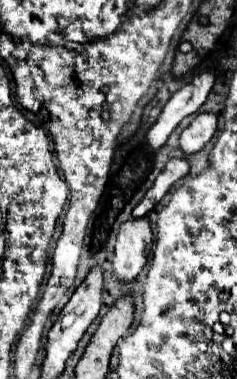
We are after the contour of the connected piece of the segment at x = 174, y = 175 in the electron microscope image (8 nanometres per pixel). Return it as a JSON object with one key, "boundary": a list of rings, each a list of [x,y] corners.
{"boundary":[[[169,159],[165,169],[157,175],[153,187],[145,193],[145,197],[139,201],[139,205],[133,209],[133,217],[145,217],[155,203],[159,203],[163,199],[163,195],[171,189],[171,185],[175,185],[175,181],[179,181],[181,177],[185,177],[189,173],[189,161],[187,159]]]}

